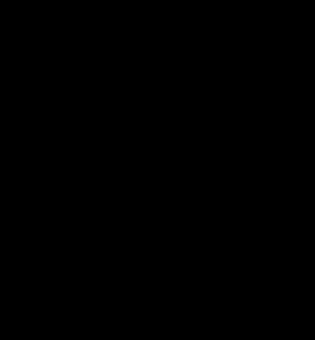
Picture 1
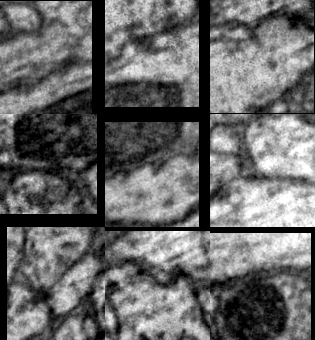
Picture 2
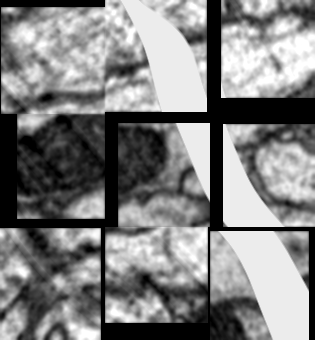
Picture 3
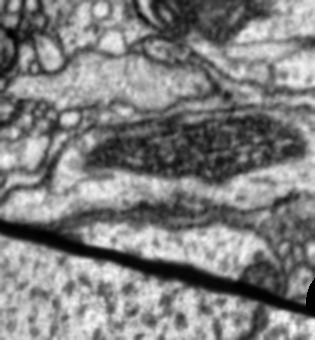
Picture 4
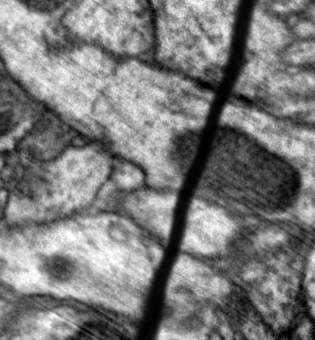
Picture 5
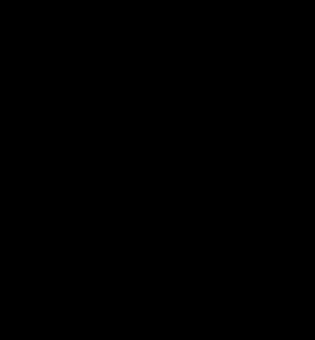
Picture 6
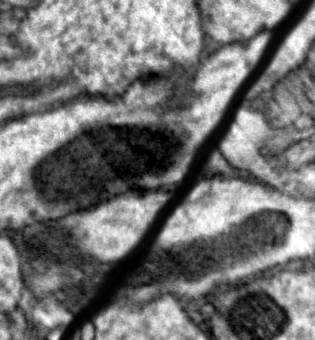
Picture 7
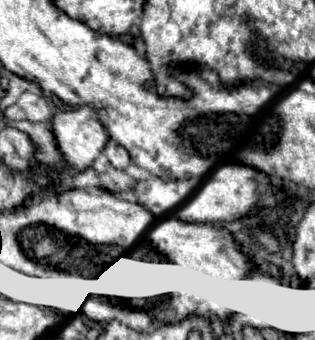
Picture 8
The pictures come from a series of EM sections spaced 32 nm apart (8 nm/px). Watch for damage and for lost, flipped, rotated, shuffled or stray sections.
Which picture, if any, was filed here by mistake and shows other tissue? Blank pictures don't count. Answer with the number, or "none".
4

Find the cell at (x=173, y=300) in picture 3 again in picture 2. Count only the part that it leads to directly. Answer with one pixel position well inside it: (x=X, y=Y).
(x=209, y=300)

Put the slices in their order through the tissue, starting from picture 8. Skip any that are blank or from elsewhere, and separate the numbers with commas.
8, 7, 5, 3, 2

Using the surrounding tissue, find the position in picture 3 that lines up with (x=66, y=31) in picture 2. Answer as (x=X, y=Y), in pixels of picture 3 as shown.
(x=43, y=68)

